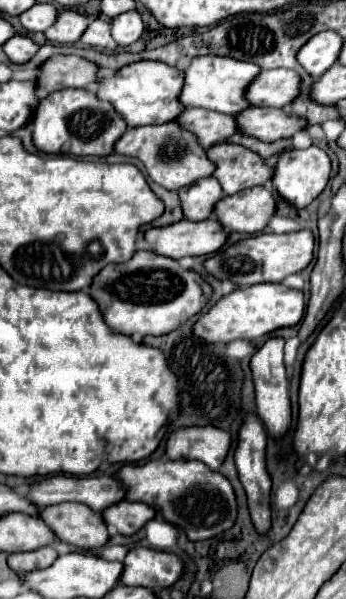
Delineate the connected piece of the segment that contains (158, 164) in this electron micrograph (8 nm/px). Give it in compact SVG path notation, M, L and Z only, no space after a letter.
M163 123L163 125L149 125L149 127L133 127L127 129L115 143L115 153L137 157L147 167L147 175L161 187L169 191L179 191L195 183L201 177L209 177L213 173L213 163L207 159L203 147L199 147L197 139L183 131L177 123Z

